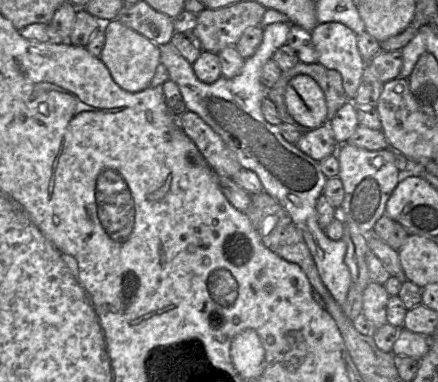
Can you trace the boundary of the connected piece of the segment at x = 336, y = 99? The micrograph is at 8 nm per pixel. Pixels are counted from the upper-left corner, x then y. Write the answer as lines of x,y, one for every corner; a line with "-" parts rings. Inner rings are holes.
298,62
293,67
293,73
295,73
294,76
308,75
318,83
324,93
327,104
327,123
334,118
337,111
344,104
349,102
342,85
342,77
337,71
327,69
318,63

